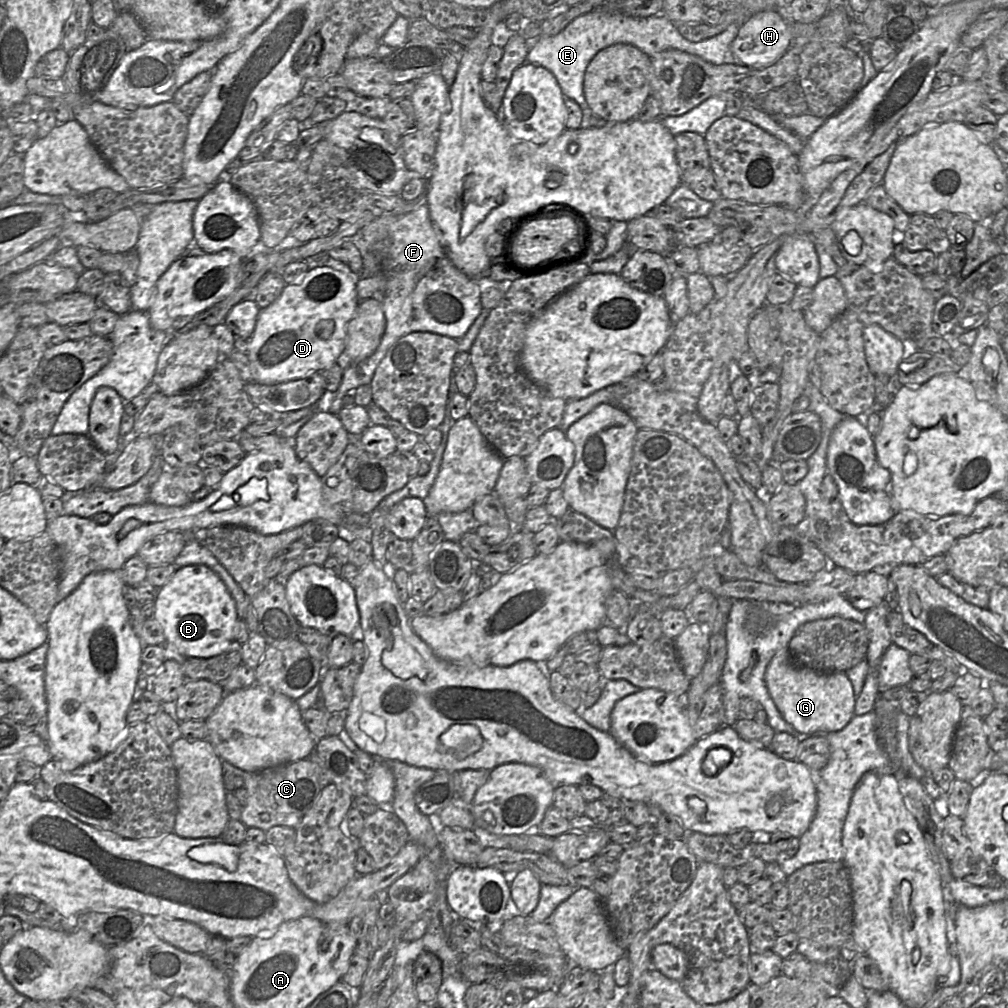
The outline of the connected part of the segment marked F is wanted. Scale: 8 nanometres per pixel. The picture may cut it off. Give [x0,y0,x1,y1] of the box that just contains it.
[329,202,483,409]

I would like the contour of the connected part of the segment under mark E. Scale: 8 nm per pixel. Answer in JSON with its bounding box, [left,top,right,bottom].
[526,8,739,121]

